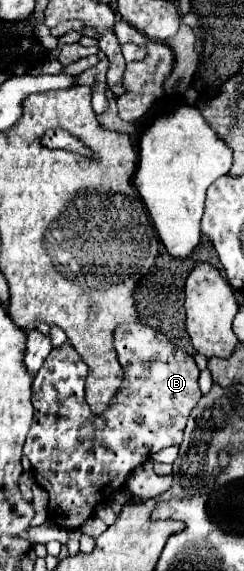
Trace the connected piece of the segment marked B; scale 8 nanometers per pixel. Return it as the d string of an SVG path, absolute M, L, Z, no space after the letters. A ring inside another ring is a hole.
M140 322L120 324L116 352L126 378L106 408L106 416L92 414L84 402L86 364L70 342L52 348L32 382L34 422L24 454L30 458L38 486L50 496L48 522L58 528L78 530L98 504L108 502L112 492L124 488L132 470L158 450L180 446L186 420L202 398L194 358L176 348L160 330Z

